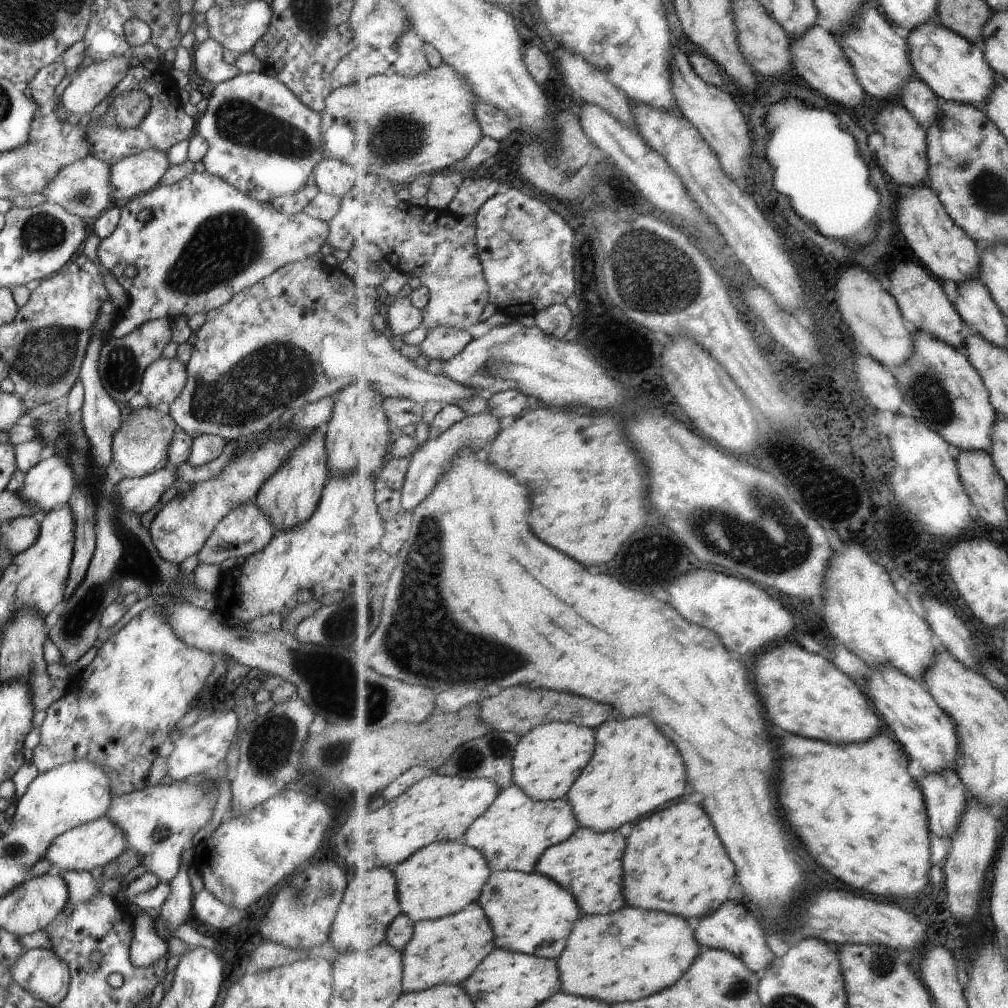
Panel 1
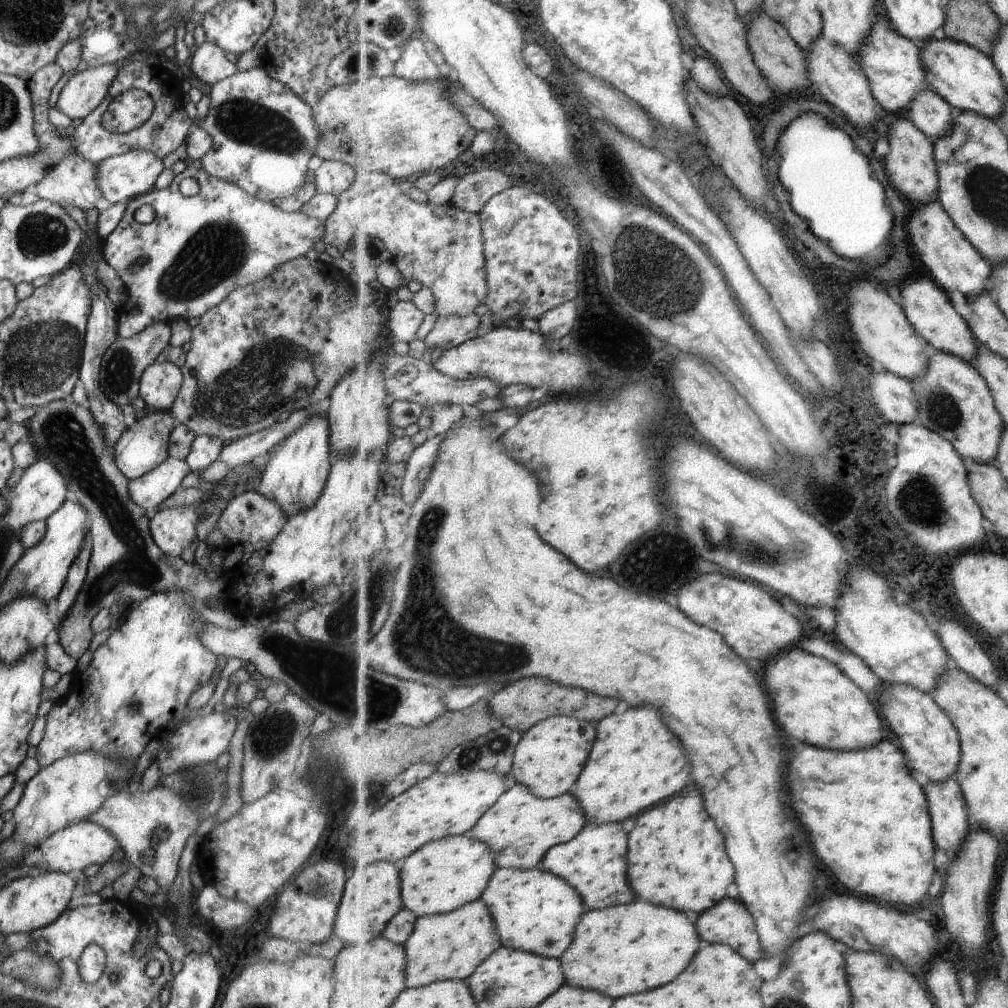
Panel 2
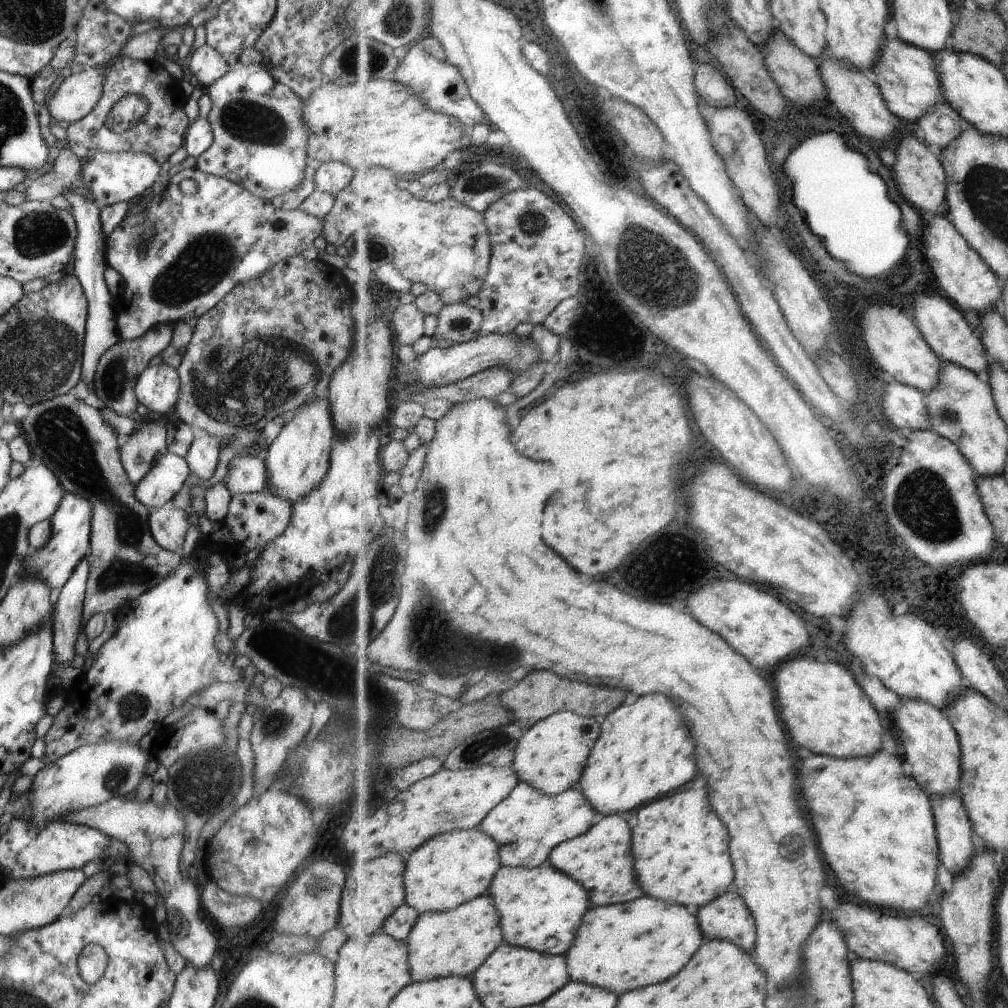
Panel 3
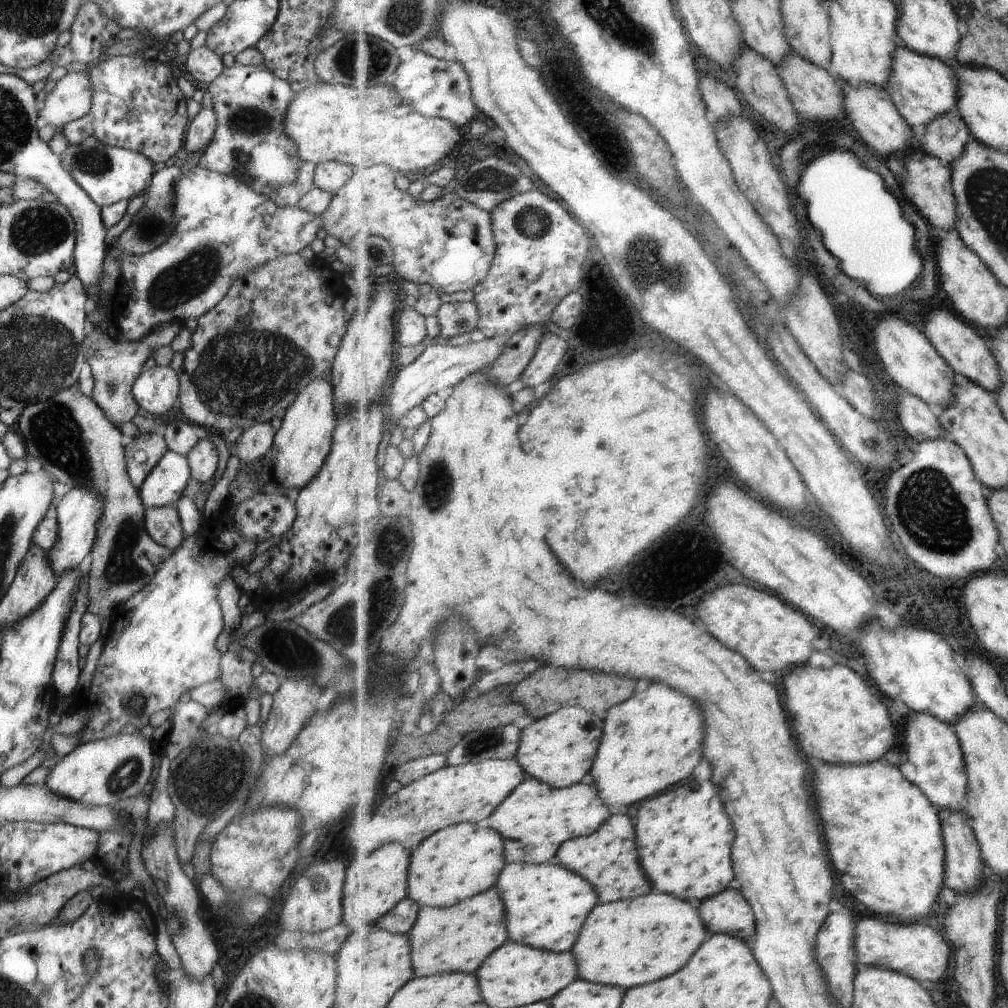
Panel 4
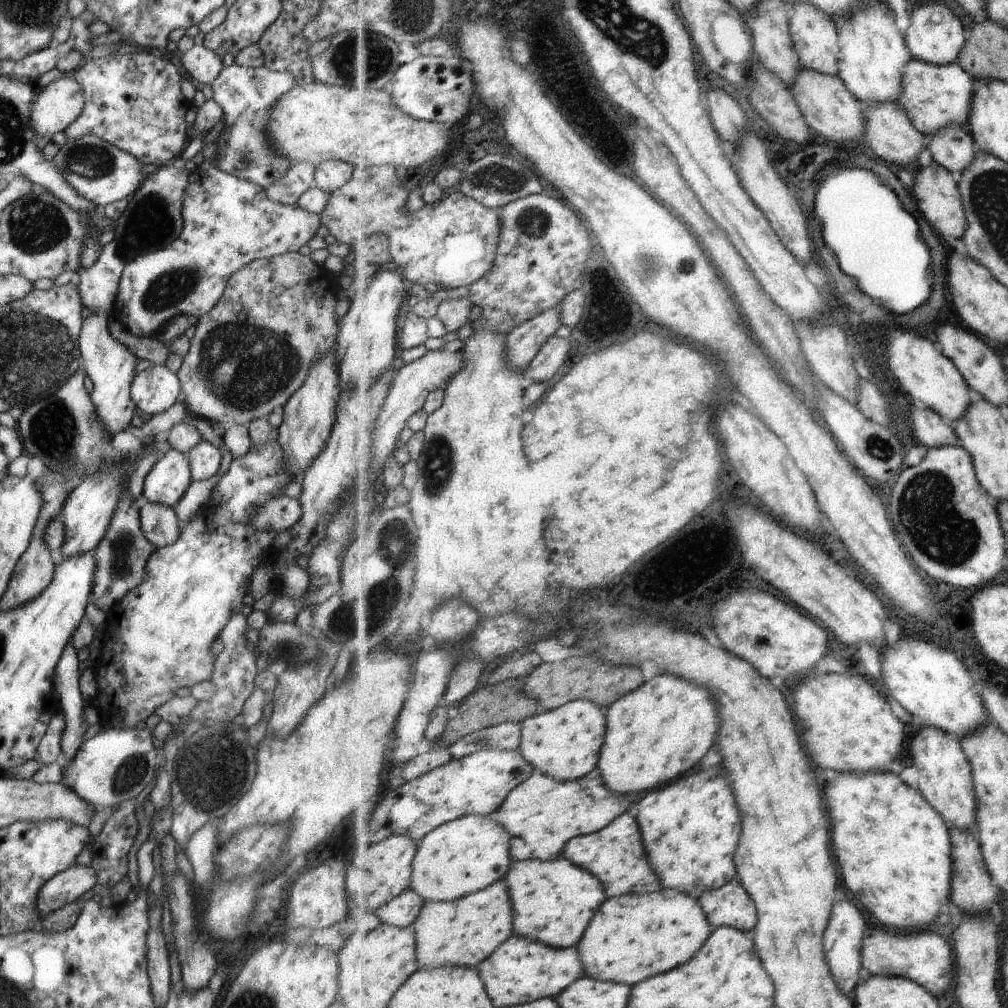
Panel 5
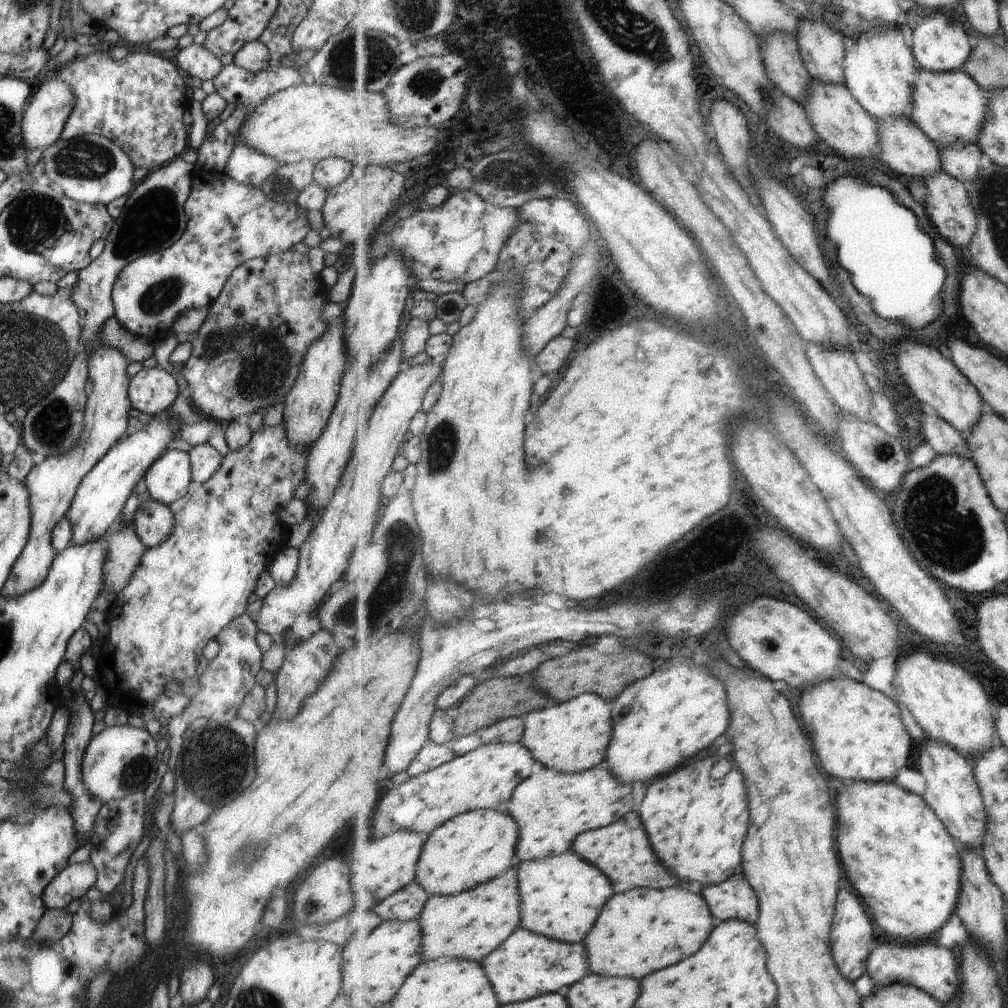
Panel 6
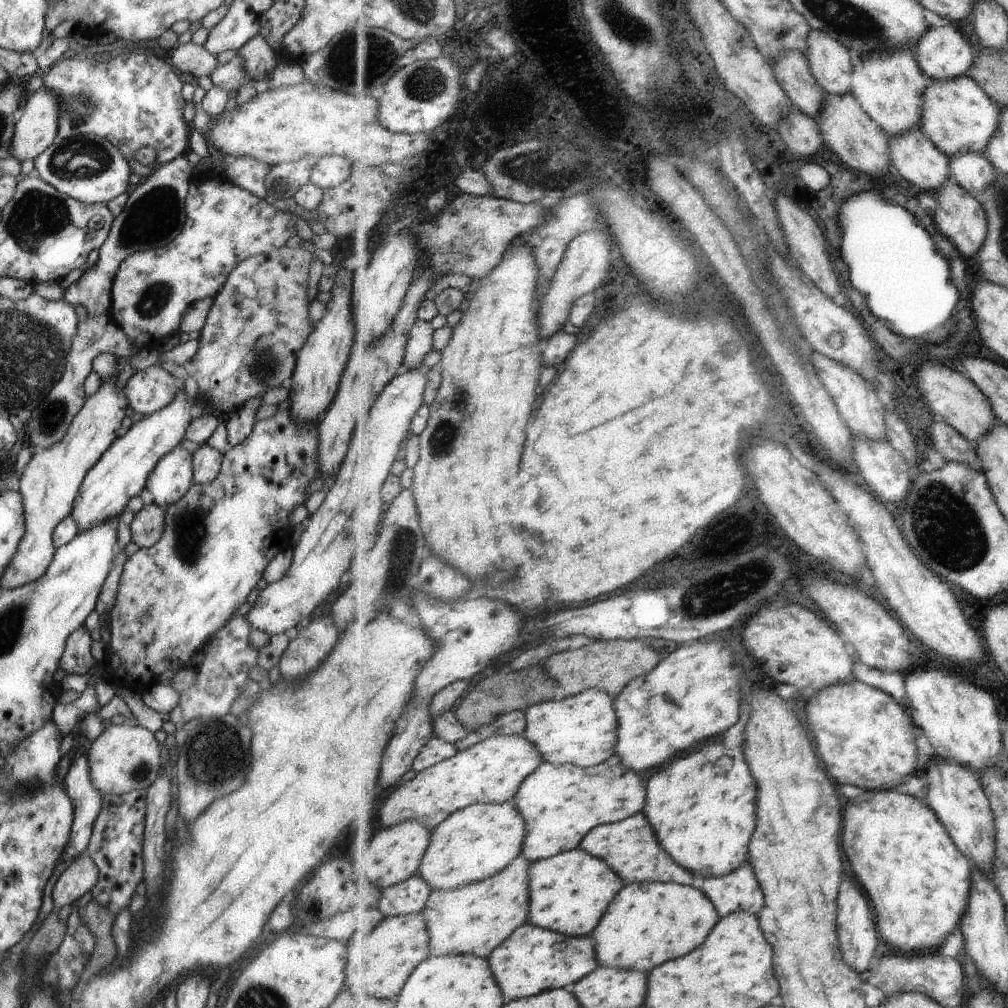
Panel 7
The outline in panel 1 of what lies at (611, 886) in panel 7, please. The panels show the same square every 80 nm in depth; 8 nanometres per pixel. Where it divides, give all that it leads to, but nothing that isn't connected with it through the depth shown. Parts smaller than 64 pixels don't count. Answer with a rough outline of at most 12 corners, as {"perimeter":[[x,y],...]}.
{"perimeter":[[536,872],[493,873],[479,903],[498,948],[551,959],[583,909]]}

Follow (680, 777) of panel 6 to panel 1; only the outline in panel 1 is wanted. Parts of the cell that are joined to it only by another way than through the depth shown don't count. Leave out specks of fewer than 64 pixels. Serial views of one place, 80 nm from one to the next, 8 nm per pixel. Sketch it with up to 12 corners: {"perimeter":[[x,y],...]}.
{"perimeter":[[702,806],[634,826],[630,906],[702,920],[736,864]]}

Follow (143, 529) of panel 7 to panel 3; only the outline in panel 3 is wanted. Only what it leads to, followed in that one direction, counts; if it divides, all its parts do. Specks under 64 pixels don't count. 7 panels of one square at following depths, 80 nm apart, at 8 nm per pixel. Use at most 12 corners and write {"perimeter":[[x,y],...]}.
{"perimeter":[[160,507],[148,517],[154,540],[170,552],[185,541],[190,515]]}

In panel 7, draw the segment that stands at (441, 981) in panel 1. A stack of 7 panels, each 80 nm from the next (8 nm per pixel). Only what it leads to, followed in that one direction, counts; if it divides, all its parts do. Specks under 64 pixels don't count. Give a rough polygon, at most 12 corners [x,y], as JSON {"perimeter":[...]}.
{"perimeter":[[524,853],[485,881],[433,891],[431,956],[491,954],[529,920]]}

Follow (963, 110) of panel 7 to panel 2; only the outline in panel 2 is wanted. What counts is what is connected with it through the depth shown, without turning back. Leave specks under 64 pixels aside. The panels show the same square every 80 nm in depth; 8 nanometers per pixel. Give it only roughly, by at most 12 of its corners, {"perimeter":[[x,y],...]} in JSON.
{"perimeter":[[875,20],[857,56],[877,99],[907,114],[932,88],[920,43]]}

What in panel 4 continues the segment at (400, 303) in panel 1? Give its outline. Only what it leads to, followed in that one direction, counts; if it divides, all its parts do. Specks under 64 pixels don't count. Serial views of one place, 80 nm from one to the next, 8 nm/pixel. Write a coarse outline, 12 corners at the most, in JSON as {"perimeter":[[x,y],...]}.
{"perimeter":[[404,305],[397,315],[405,347],[428,338],[426,317]]}

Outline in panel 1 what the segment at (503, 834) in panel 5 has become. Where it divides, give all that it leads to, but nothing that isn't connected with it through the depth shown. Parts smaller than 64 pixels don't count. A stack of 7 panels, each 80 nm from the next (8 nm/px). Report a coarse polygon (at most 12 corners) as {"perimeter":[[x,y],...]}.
{"perimeter":[[464,840],[391,868],[404,914],[438,920],[478,904],[493,870]]}

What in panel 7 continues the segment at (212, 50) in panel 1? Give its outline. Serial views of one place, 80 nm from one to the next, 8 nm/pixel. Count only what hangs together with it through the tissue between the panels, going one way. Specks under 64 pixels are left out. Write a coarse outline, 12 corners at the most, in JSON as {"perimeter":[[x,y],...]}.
{"perimeter":[[180,44],[172,65],[195,77],[220,65],[204,45]]}

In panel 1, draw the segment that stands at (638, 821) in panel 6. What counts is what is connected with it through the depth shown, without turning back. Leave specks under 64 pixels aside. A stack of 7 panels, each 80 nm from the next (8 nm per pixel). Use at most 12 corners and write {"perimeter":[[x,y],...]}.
{"perimeter":[[586,827],[549,848],[536,873],[583,917],[626,908],[620,832]]}

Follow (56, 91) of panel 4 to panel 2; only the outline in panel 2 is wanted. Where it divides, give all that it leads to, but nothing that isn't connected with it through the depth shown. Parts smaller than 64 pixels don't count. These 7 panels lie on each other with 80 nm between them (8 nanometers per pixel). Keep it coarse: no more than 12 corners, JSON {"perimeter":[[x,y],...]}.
{"perimeter":[[120,63],[88,67],[62,88],[57,107],[75,123],[96,108]]}

